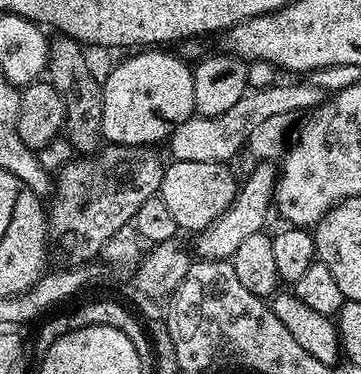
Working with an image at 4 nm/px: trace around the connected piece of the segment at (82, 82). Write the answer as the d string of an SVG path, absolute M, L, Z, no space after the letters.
M56 35L49 42L46 75L48 81L63 97L65 110L64 137L69 137L71 145L77 149L76 153L88 156L97 153L103 145L101 126L103 120L103 84L95 76L85 54L84 47L73 38Z

